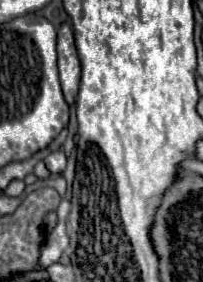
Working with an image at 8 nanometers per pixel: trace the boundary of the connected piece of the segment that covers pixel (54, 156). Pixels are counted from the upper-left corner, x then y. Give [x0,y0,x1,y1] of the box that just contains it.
[46,151,66,173]

